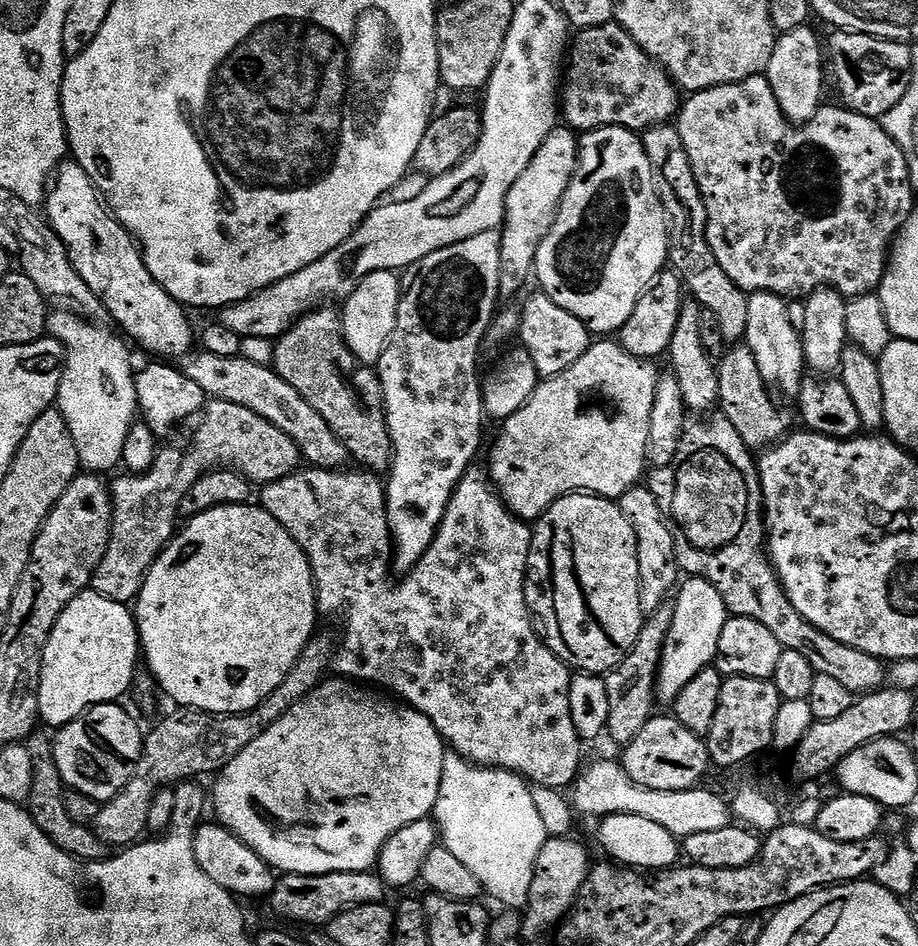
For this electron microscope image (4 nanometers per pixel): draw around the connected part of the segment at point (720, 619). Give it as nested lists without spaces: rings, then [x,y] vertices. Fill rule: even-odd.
[[[688,578],[679,585],[674,596],[676,609],[670,634],[666,634],[666,646],[662,646],[660,665],[656,671],[656,698],[661,705],[671,706],[682,694],[682,689],[702,670],[713,667],[718,654],[718,637],[722,626],[730,619],[728,607],[722,602],[722,594],[699,578]]]

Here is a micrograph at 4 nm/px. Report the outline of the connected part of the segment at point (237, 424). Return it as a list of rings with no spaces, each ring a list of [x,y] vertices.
[[[209,399],[199,417],[200,429],[196,432],[196,441],[192,449],[183,456],[176,448],[161,447],[154,458],[154,466],[148,472],[139,474],[123,474],[116,481],[111,481],[112,493],[112,533],[106,554],[102,562],[92,573],[91,591],[102,594],[102,598],[110,598],[110,602],[131,605],[140,595],[144,585],[144,575],[154,566],[154,562],[162,554],[162,550],[171,542],[178,531],[178,517],[182,498],[186,498],[190,486],[198,482],[207,472],[217,468],[230,468],[241,472],[253,485],[263,486],[270,482],[278,482],[301,467],[302,457],[298,445],[291,438],[278,430],[266,418],[260,417],[246,406],[226,400]]]

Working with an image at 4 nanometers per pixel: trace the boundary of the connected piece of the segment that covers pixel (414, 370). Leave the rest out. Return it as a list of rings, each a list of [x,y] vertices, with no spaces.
[[[499,231],[474,234],[474,238],[466,238],[466,242],[454,242],[454,246],[434,250],[434,254],[426,254],[422,262],[403,273],[396,329],[378,365],[384,417],[392,439],[392,467],[386,476],[386,495],[388,529],[392,535],[397,573],[411,572],[422,554],[430,550],[458,482],[477,463],[486,413],[482,380],[479,375],[476,377],[476,363],[480,360],[484,336],[502,300],[501,274]]]

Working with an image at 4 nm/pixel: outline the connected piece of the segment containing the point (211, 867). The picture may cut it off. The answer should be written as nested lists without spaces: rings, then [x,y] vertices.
[[[201,823],[195,836],[192,837],[194,858],[198,858],[198,866],[202,866],[203,872],[209,878],[214,878],[214,882],[218,882],[218,886],[222,886],[222,890],[232,893],[237,898],[245,898],[244,896],[271,897],[278,879],[274,869],[257,852],[250,850],[250,846],[246,846],[246,842],[242,842],[242,838],[235,836],[223,824],[208,823]]]

